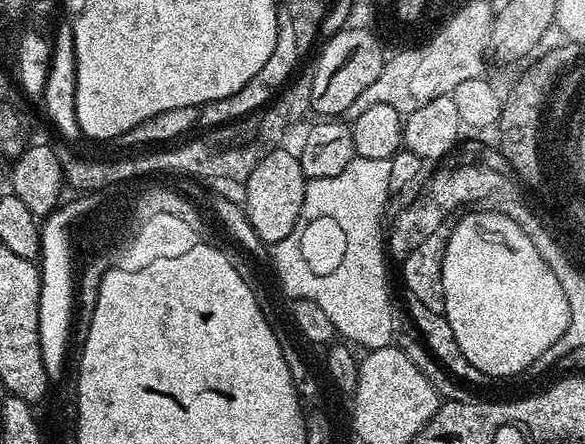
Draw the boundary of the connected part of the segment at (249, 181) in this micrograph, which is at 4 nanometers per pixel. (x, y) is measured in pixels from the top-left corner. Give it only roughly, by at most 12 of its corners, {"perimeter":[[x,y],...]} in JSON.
{"perimeter":[[286,149],[244,180],[260,242],[283,241],[303,209],[306,177]]}

